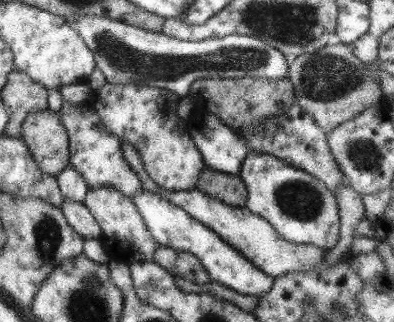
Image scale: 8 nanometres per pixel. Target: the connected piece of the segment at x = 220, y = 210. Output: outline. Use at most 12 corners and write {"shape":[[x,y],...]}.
{"shape":[[132,145],[142,191],[160,195],[276,279],[316,269],[324,249],[282,239],[247,207],[196,188],[164,190]]}

